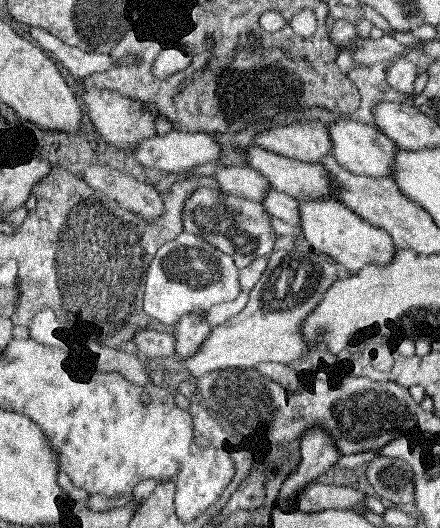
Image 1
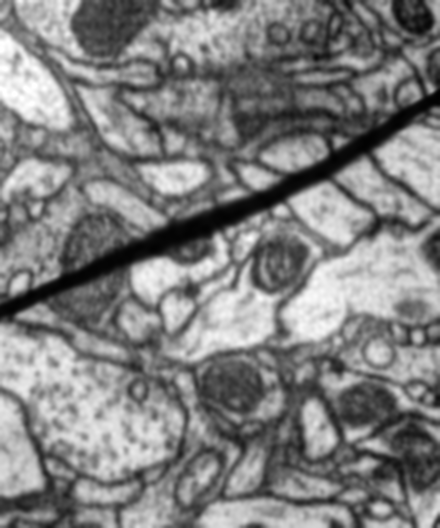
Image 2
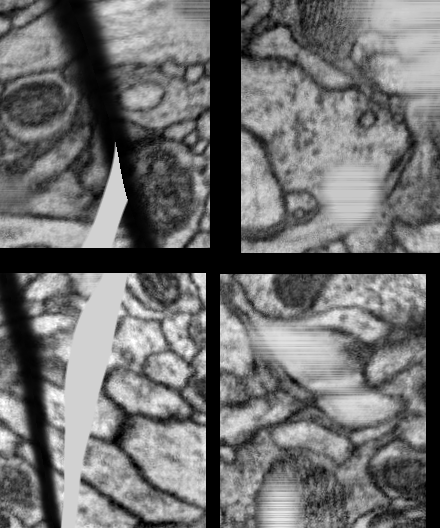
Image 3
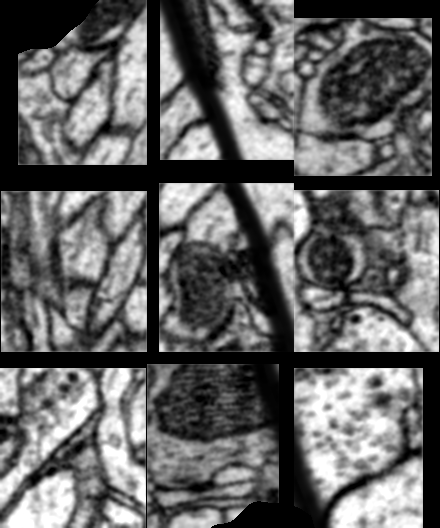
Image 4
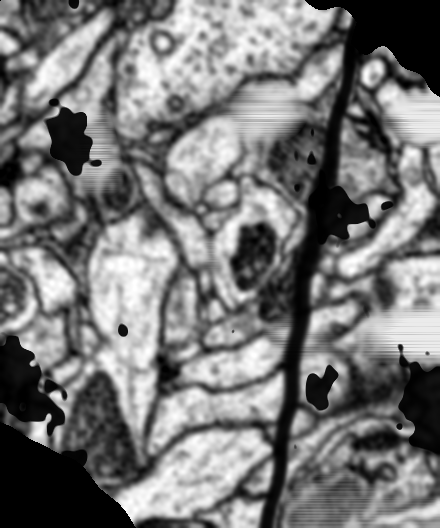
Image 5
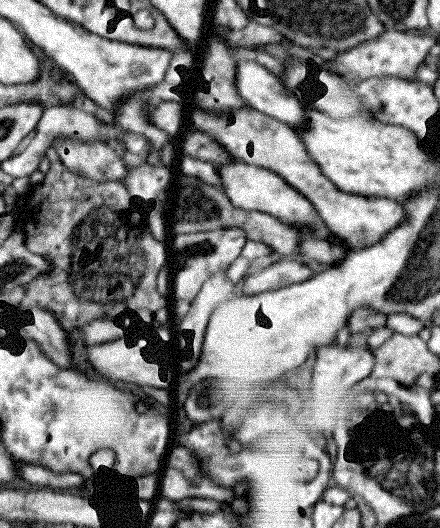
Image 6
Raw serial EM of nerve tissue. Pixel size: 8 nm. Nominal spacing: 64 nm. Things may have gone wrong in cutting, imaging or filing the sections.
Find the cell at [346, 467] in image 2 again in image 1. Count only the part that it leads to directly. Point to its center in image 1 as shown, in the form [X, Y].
[393, 481]

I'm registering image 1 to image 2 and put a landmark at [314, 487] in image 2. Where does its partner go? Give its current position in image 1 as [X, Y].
[318, 496]

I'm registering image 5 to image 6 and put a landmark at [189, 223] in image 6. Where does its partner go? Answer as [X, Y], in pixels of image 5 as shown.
[280, 282]

